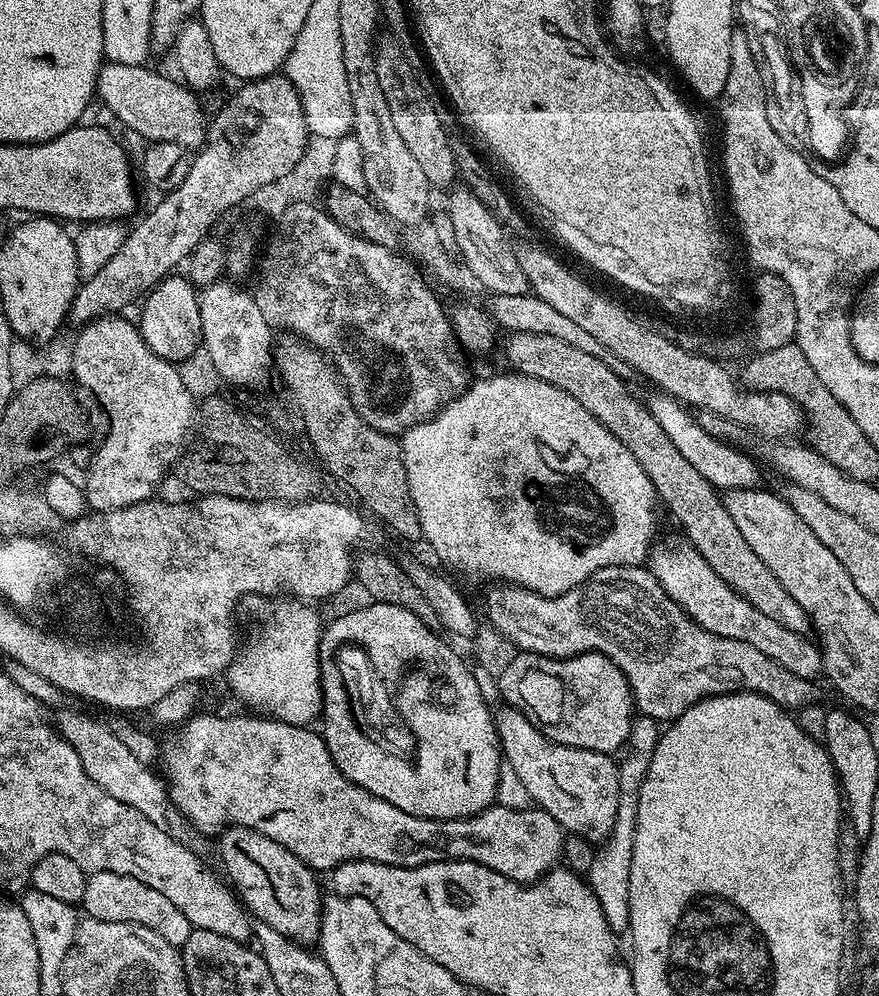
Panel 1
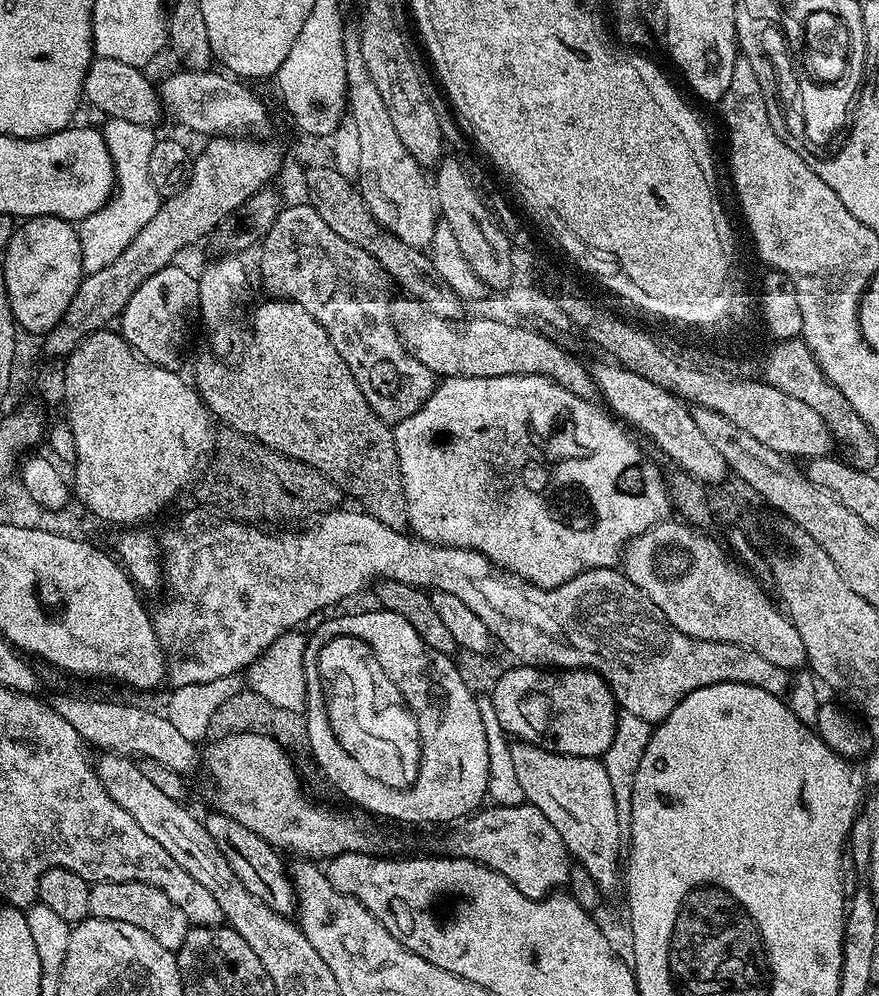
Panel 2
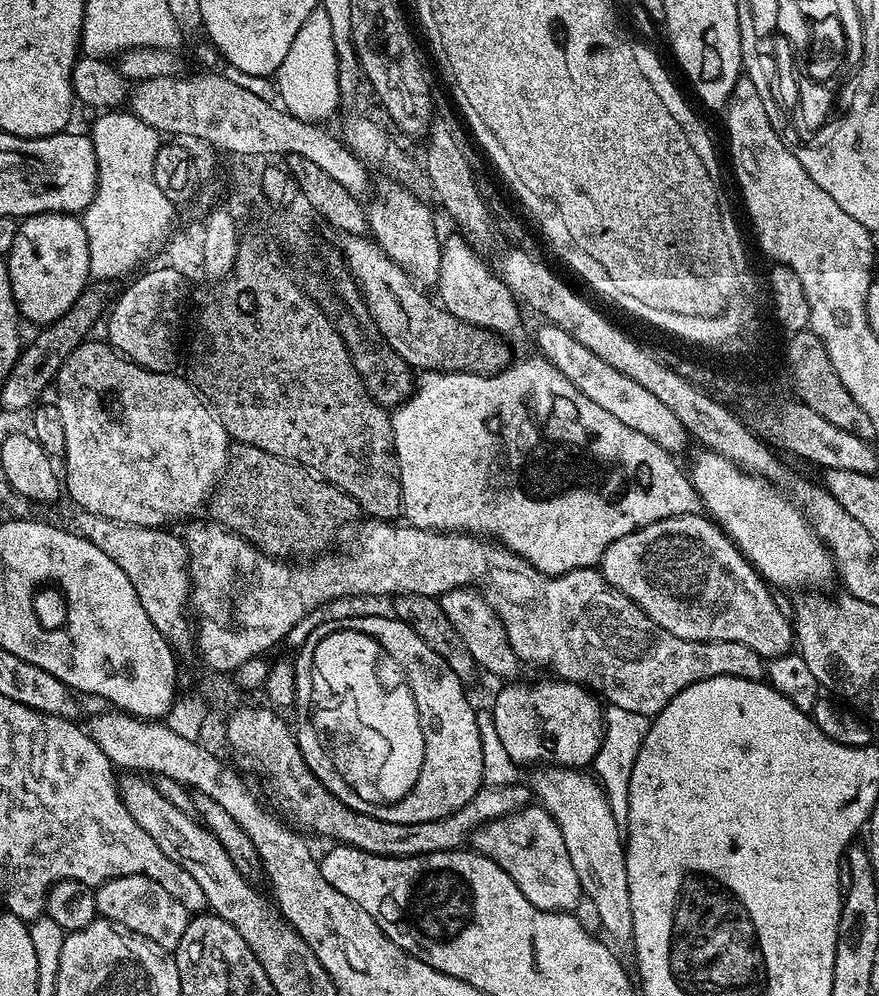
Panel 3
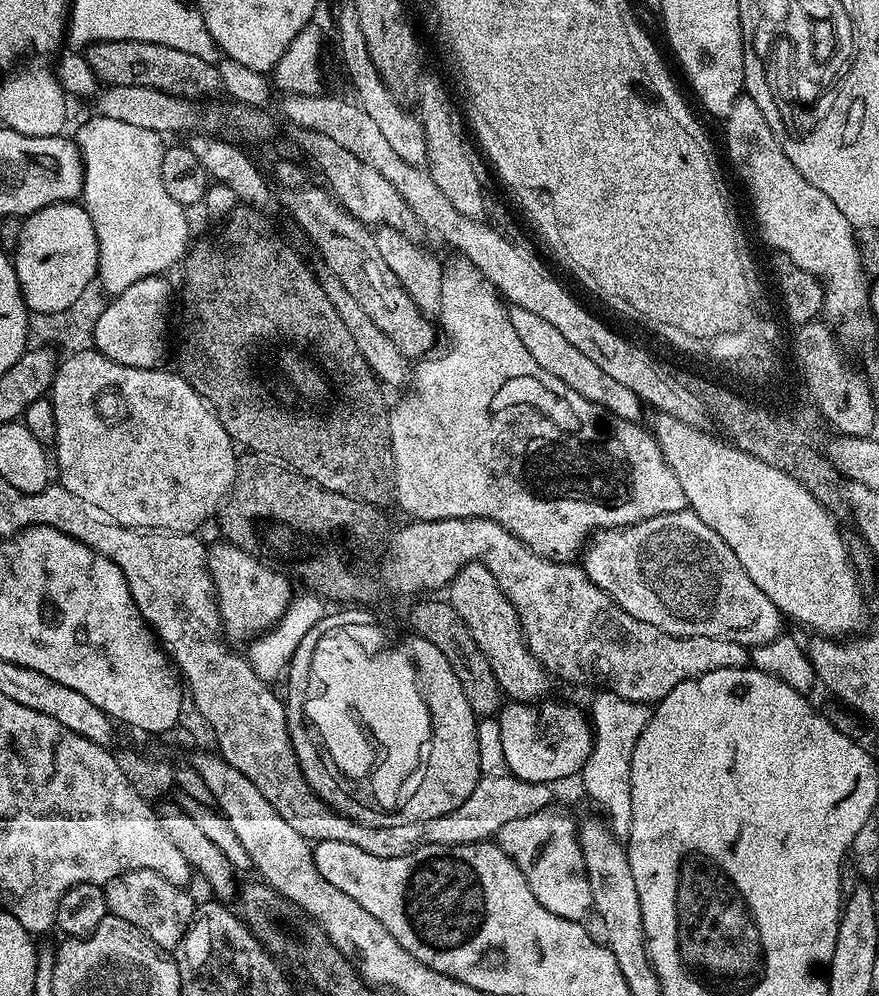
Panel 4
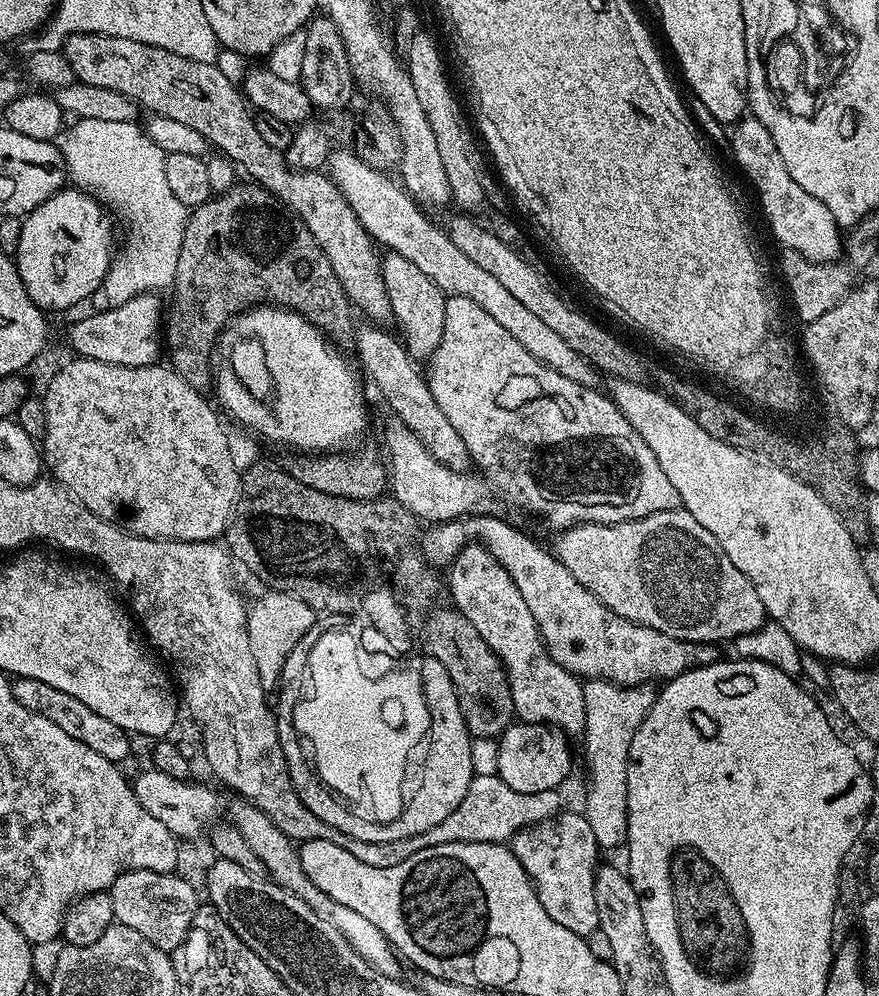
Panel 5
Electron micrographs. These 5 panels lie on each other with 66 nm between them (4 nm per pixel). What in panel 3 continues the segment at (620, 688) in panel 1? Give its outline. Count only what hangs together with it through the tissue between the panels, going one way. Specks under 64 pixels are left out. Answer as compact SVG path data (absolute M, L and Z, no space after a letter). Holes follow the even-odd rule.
M547 679L541 684L505 683L508 685L490 704L499 739L516 765L587 769L595 761L604 737L601 701L582 684Z

